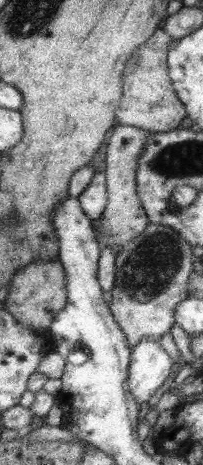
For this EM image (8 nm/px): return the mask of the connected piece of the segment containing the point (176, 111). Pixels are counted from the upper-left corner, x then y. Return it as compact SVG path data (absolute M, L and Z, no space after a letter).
M158 29L154 33L154 37L150 37L150 41L146 41L146 45L140 45L132 53L132 57L126 65L128 69L122 71L124 85L122 85L122 101L118 107L120 125L138 127L138 129L150 131L150 133L166 132L176 130L184 117L187 117L184 105L178 101L180 98L176 97L173 83L170 83L172 79L168 77L168 71L166 71L166 51L173 40L164 29Z

